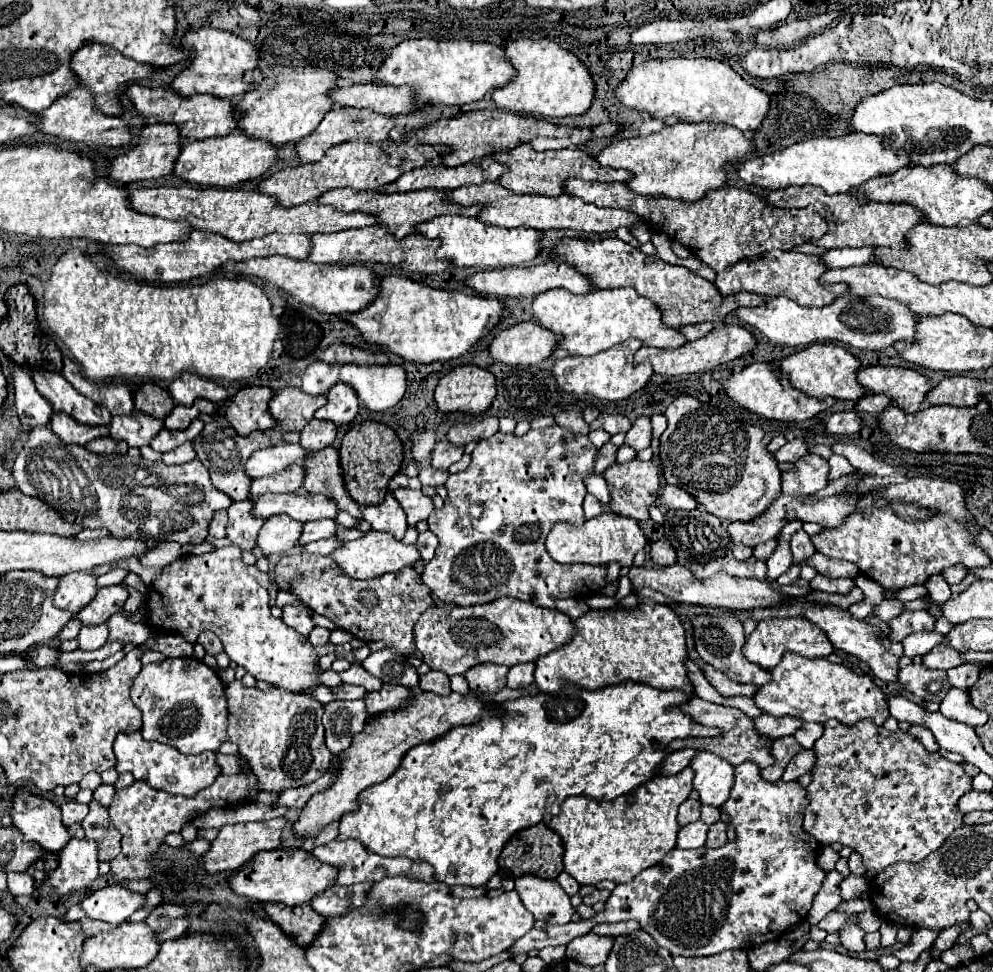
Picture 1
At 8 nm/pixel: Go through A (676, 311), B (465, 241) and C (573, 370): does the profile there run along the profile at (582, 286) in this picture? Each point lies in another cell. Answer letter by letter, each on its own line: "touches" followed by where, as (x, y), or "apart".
A: touches (575, 268)
B: touches (505, 267)
C: apart

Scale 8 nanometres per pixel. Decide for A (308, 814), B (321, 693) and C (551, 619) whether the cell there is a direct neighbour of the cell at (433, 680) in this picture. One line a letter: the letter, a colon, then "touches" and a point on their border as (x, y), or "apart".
A: touches (437, 693)
B: apart
C: touches (441, 671)

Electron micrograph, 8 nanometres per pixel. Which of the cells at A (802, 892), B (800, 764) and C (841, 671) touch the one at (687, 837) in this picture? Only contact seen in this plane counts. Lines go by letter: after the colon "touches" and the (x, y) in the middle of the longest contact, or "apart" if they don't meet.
A: touches (689, 848)
B: apart
C: apart

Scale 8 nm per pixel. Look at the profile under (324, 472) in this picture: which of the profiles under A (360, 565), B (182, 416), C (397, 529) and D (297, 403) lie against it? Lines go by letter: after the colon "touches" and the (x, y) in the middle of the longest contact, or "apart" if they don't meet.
A: apart
B: apart
C: touches (360, 511)
D: apart

